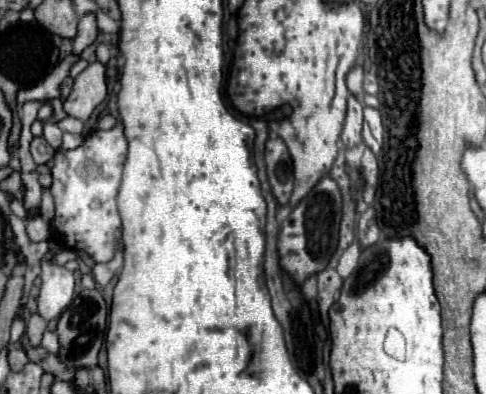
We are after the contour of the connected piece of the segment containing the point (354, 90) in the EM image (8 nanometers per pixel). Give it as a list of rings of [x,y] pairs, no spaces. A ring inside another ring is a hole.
[[[356,64],[348,74],[346,74],[346,86],[350,90],[352,96],[356,96],[358,100],[364,98],[364,90],[362,90],[362,80],[364,80],[364,70],[360,64]]]

